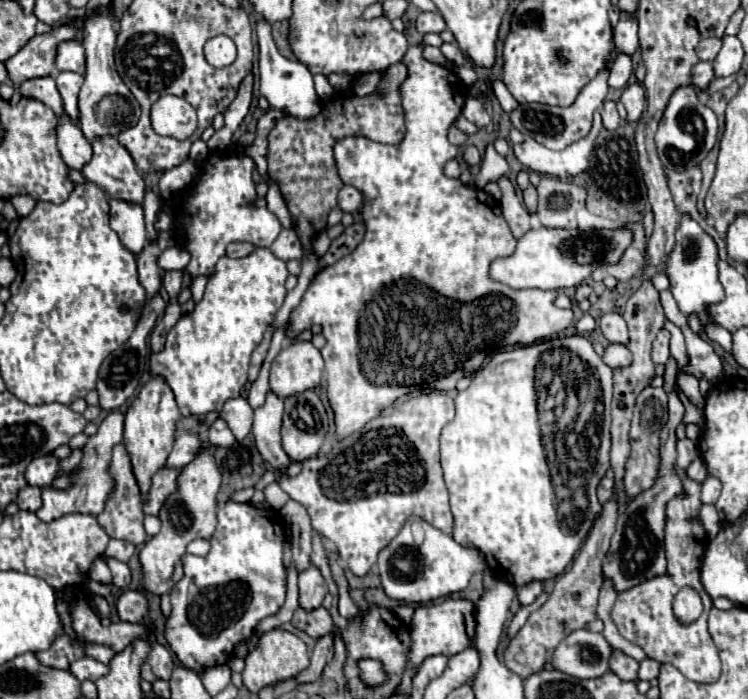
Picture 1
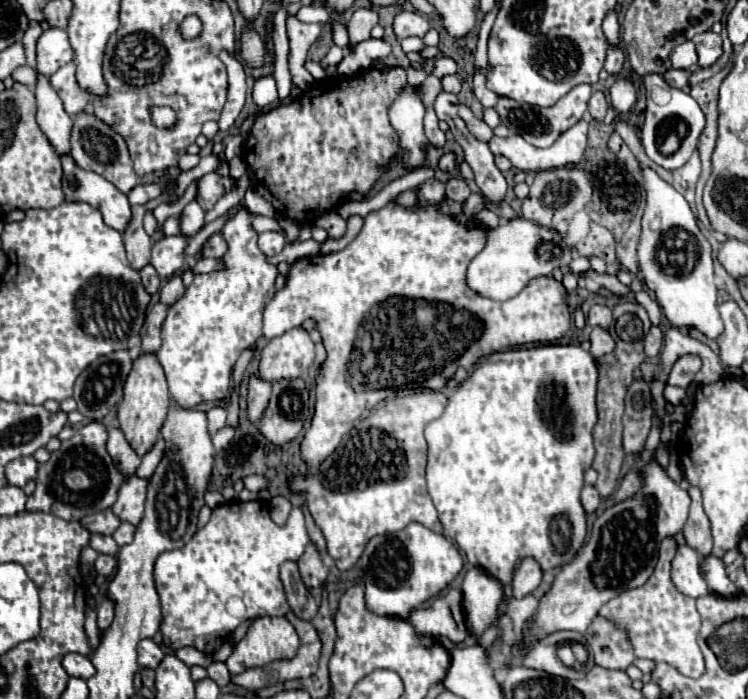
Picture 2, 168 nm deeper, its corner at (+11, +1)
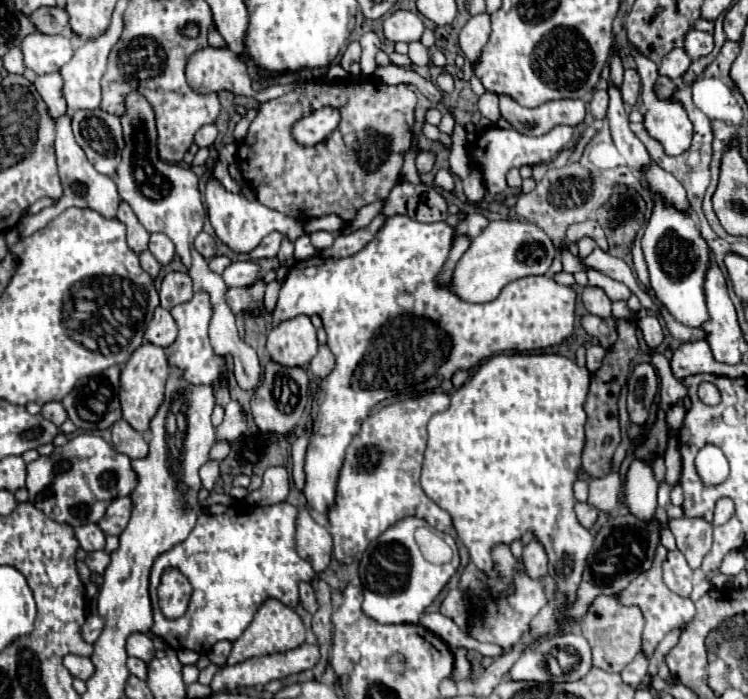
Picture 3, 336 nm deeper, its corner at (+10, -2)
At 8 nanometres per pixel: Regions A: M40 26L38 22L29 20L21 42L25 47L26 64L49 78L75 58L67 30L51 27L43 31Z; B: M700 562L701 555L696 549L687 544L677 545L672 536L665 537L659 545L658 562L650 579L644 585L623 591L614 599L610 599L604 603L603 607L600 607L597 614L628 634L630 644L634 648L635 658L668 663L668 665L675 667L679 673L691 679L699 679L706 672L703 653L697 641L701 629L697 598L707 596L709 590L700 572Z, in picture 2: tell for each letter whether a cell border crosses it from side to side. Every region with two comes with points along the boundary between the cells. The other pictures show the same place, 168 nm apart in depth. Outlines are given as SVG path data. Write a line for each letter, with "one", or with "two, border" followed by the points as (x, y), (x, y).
A: two, border (43, 31), (35, 42), (37, 67)
B: two, border (679, 546), (675, 550), (671, 561), (671, 580), (681, 592), (696, 598)

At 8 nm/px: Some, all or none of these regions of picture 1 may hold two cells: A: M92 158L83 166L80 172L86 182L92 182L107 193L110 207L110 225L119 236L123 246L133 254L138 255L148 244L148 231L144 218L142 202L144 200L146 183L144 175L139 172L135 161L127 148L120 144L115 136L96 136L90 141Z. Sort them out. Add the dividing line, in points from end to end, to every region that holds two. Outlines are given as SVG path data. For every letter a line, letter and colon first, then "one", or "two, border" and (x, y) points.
A: two, border (108, 197), (127, 199), (141, 204)

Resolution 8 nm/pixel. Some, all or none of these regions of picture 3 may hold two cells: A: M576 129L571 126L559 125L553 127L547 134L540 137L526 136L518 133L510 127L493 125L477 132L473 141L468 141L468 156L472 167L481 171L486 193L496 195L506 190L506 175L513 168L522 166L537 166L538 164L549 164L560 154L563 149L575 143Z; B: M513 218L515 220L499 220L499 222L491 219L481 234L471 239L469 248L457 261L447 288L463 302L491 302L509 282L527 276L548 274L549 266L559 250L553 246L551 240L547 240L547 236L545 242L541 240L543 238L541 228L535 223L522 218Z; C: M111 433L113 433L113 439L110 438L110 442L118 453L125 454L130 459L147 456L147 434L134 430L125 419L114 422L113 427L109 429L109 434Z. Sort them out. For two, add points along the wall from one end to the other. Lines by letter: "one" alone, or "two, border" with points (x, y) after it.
A: one
B: one
C: one

